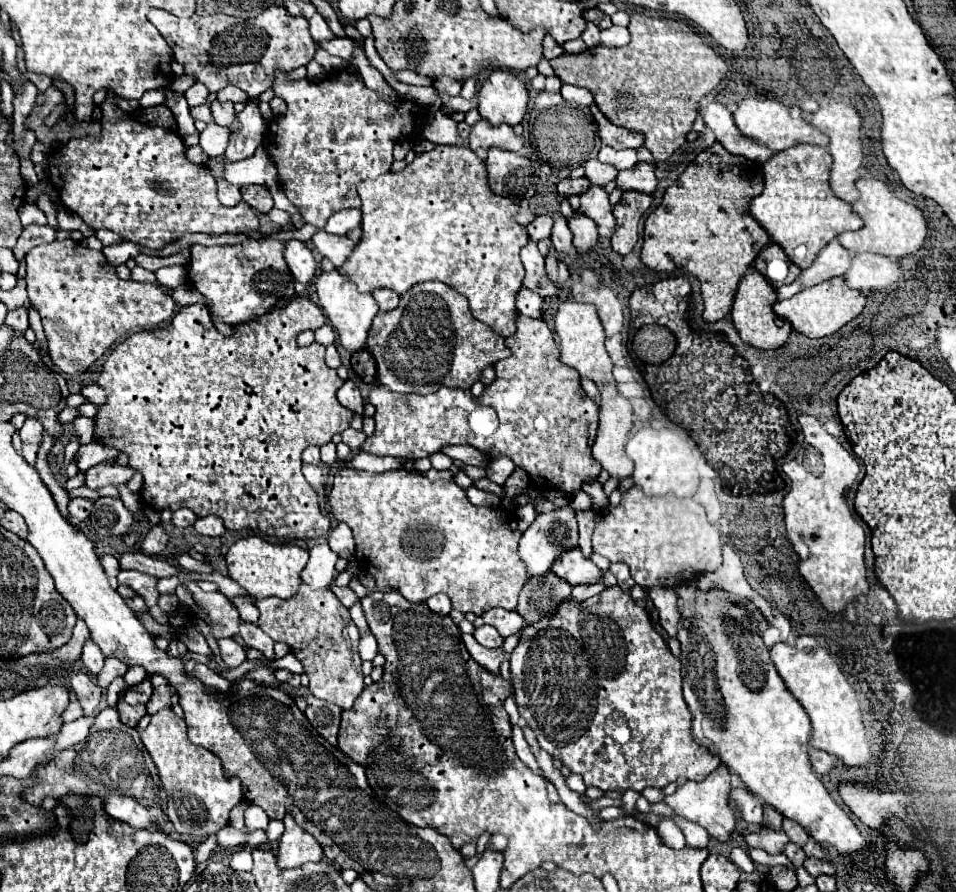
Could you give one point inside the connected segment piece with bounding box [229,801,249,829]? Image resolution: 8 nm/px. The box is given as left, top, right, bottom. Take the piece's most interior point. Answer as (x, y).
(236, 820)

